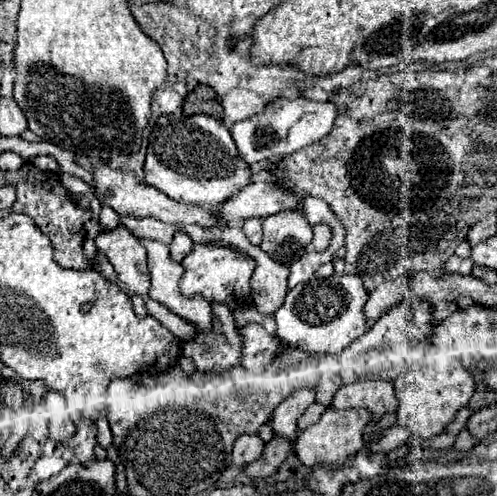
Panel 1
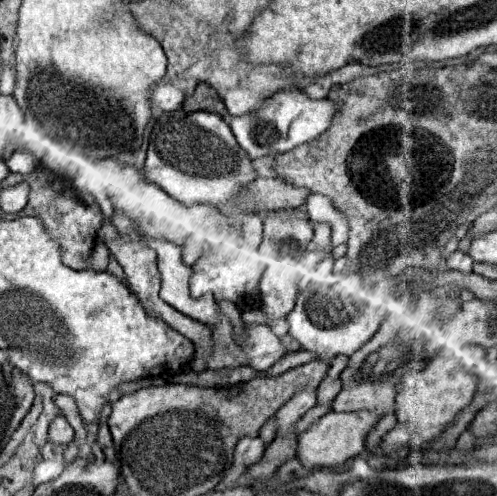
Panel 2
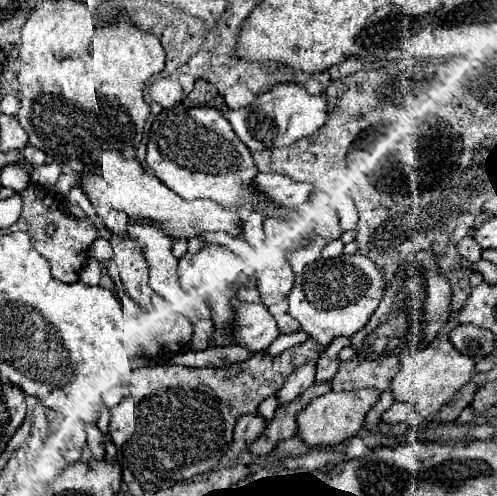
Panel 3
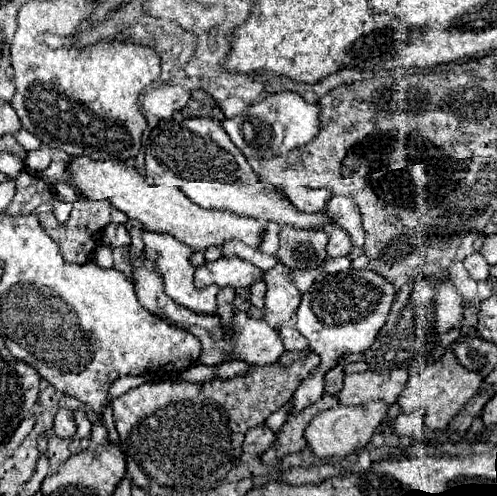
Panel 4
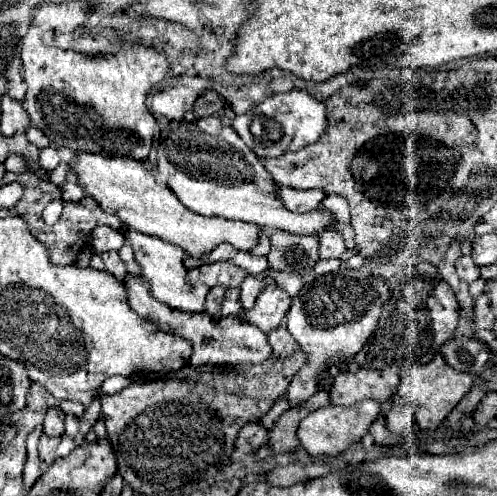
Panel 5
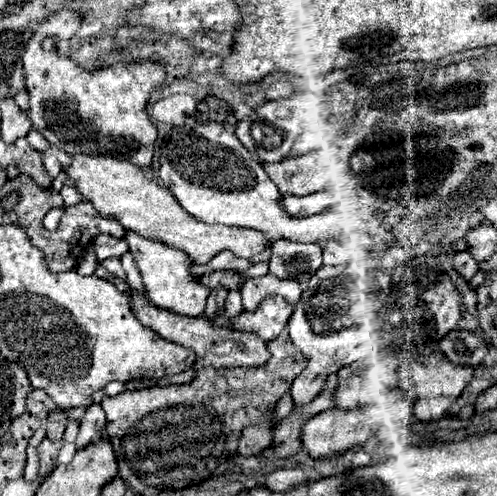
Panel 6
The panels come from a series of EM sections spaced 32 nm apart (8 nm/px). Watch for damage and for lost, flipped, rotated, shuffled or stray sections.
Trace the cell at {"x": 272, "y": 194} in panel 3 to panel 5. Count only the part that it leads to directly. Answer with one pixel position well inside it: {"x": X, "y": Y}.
{"x": 298, "y": 202}

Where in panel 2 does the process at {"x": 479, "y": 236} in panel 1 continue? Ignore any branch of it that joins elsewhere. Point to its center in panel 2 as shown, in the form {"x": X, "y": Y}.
{"x": 492, "y": 221}

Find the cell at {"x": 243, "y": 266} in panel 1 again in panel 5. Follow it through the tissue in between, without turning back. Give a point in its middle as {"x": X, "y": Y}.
{"x": 229, "y": 275}

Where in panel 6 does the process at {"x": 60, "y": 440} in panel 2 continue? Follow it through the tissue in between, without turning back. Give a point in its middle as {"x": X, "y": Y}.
{"x": 55, "y": 424}

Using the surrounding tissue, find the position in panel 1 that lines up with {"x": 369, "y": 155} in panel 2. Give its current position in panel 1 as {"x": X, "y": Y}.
{"x": 369, "y": 159}

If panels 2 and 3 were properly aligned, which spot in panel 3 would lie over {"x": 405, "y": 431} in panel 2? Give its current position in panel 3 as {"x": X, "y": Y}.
{"x": 403, "y": 411}

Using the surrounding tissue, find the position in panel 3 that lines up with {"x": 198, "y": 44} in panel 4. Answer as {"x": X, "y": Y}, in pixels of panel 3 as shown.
{"x": 202, "y": 35}

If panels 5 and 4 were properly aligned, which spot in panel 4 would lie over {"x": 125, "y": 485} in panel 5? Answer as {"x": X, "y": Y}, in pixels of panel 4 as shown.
{"x": 135, "y": 484}

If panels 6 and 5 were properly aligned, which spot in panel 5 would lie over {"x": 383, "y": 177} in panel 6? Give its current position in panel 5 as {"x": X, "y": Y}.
{"x": 384, "y": 182}

